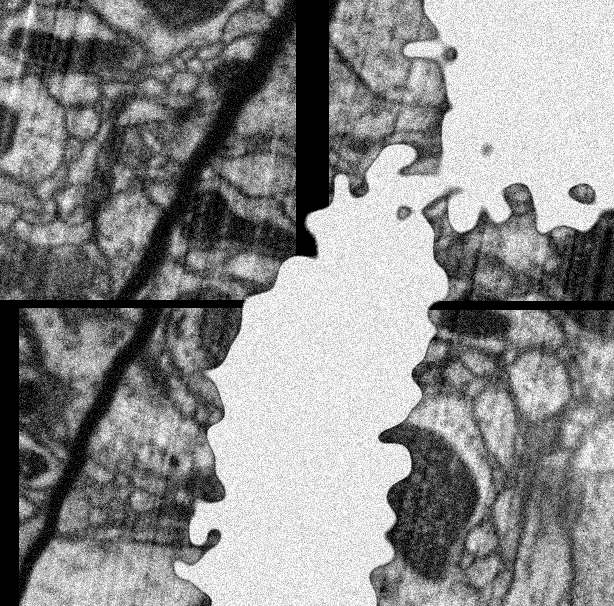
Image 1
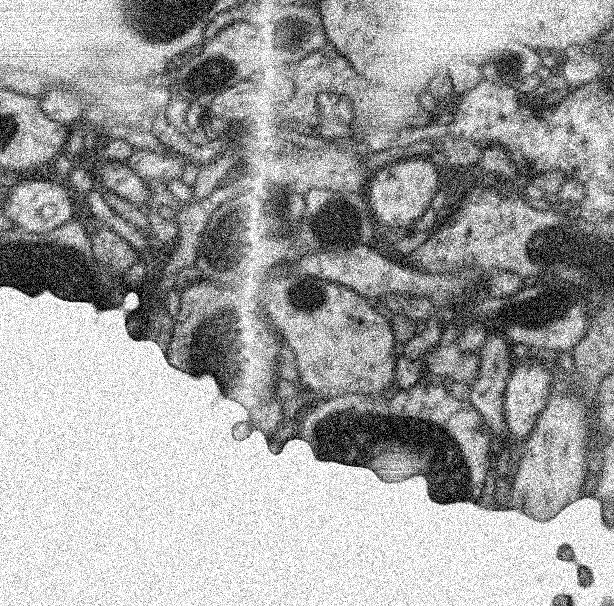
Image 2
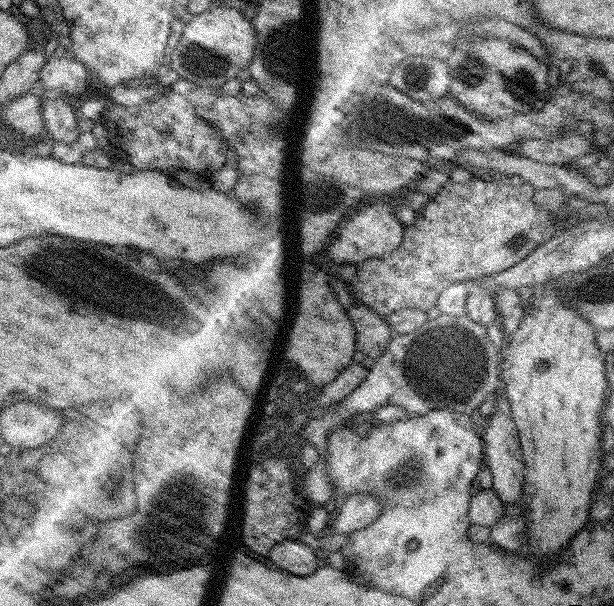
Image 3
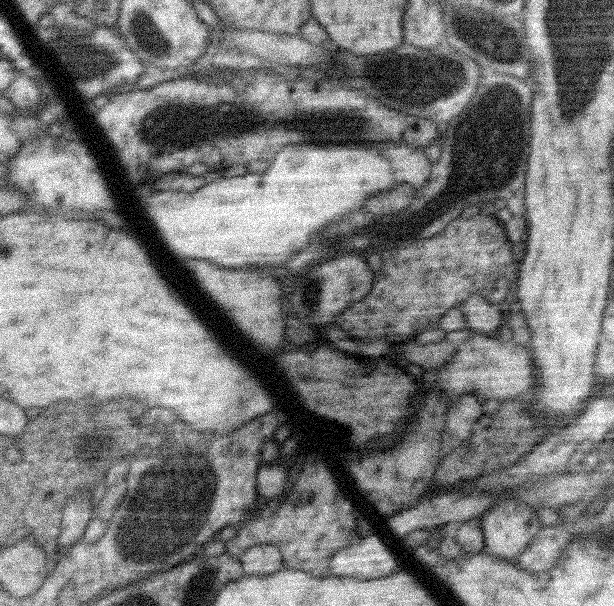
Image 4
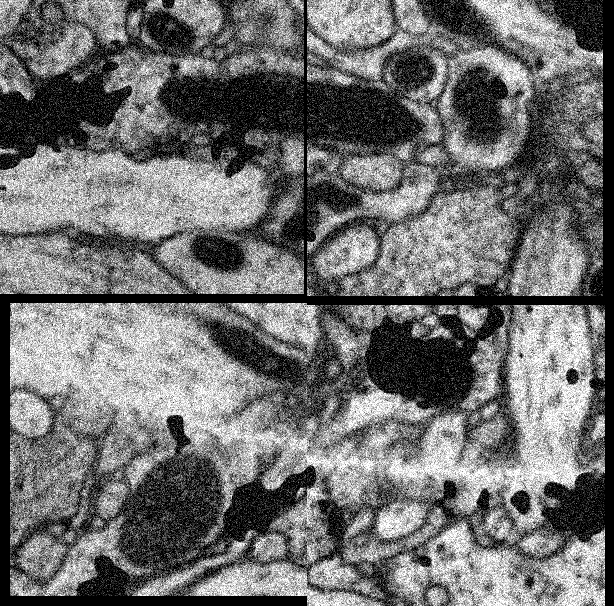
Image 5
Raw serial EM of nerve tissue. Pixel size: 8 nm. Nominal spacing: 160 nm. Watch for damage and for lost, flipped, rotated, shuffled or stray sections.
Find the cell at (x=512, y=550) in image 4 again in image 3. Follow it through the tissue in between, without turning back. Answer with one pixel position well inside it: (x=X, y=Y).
(x=503, y=458)

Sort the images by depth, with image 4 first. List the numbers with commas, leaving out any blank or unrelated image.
4, 5, 3, 2, 1

